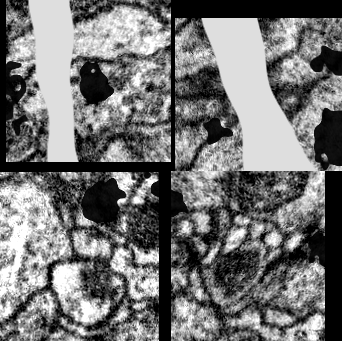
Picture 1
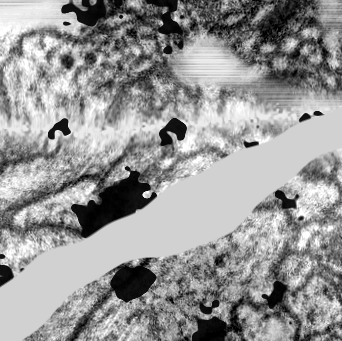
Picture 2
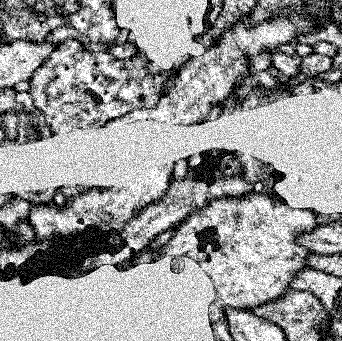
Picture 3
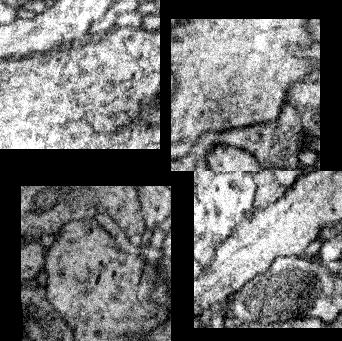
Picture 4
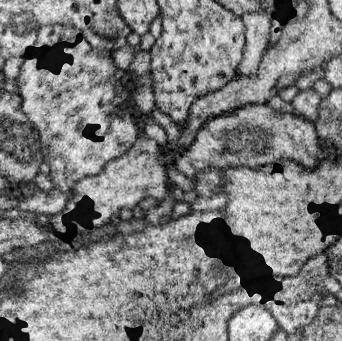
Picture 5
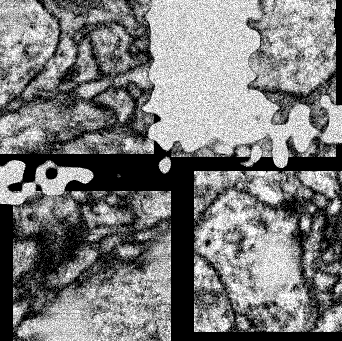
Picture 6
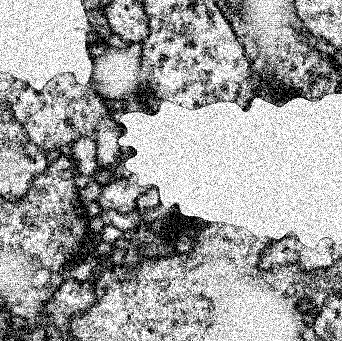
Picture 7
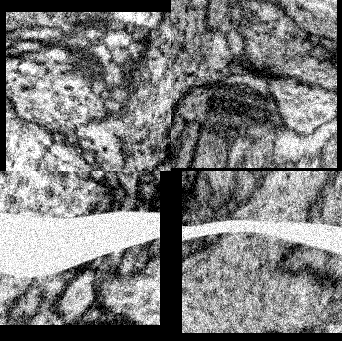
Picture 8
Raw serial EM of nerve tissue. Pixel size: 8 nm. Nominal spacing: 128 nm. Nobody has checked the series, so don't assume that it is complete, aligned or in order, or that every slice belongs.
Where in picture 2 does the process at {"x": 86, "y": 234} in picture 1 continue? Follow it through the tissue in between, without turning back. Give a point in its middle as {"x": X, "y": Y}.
{"x": 294, "y": 271}

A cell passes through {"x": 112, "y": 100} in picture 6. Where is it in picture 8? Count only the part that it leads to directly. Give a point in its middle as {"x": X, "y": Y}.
{"x": 306, "y": 104}

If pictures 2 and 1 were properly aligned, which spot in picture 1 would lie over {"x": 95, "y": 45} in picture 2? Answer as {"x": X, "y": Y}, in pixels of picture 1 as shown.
{"x": 143, "y": 63}

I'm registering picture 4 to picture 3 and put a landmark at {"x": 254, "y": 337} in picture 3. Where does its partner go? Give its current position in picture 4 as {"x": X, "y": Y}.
{"x": 227, "y": 160}

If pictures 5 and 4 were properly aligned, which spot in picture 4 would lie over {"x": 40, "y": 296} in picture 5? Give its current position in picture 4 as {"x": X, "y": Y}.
{"x": 27, "y": 111}

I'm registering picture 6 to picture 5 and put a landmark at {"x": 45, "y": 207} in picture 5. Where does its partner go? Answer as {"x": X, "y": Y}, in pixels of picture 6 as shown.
{"x": 65, "y": 220}

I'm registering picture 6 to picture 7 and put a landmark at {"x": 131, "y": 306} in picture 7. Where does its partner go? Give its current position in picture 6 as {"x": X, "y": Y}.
{"x": 143, "y": 318}

